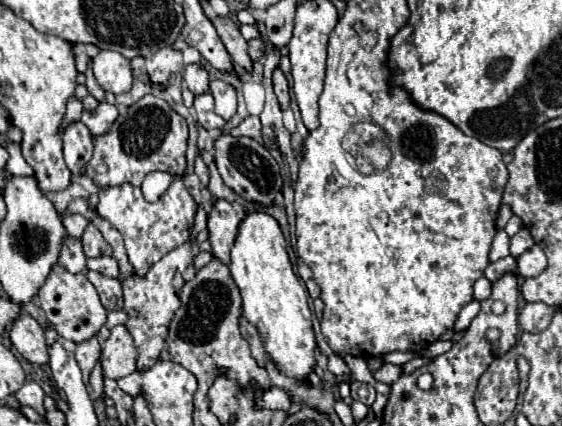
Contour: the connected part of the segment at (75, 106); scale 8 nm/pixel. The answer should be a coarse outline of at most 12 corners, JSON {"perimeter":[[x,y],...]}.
{"perimeter":[[77,98],[67,102],[59,132],[69,124],[77,122],[83,112]]}

